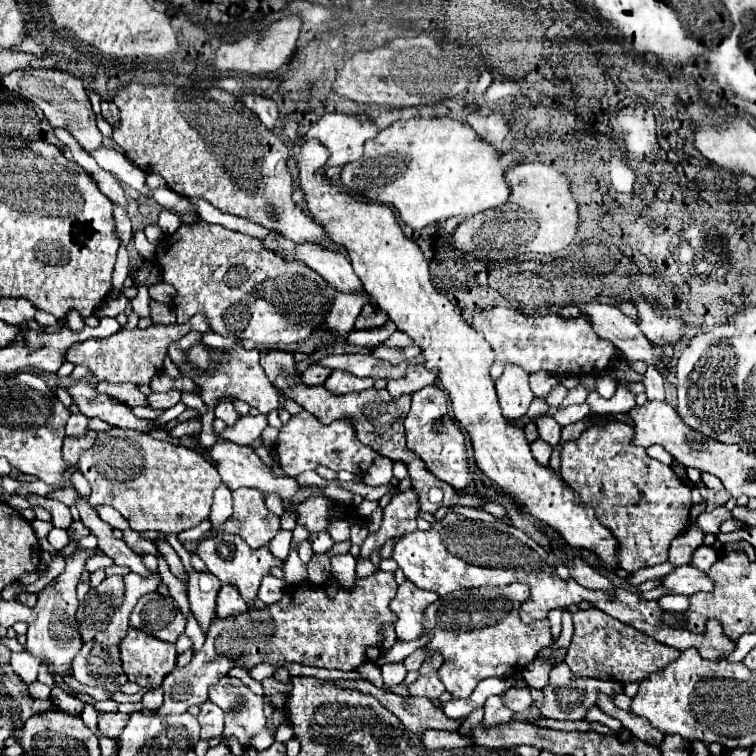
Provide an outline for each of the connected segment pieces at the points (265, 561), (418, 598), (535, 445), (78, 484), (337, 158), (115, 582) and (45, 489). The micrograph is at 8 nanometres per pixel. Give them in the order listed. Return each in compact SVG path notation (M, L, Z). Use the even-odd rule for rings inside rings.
M217 533L215 537L207 537L199 543L197 555L205 561L207 569L225 585L233 585L239 589L243 599L249 603L249 607L255 607L253 601L257 599L257 591L261 585L261 579L271 573L273 567L283 567L283 561L277 559L269 547L259 547L251 549L239 535L231 533Z
M411 581L399 585L395 599L391 601L391 611L395 611L395 633L403 641L413 641L421 635L421 609L433 603L439 595L431 591L417 589Z
M537 439L531 443L531 453L533 457L539 461L539 465L549 465L549 457L551 457L551 445L545 443L543 439Z
M75 471L73 473L73 485L75 485L75 489L77 489L77 493L83 497L83 499L87 499L89 497L89 493L91 493L91 489L89 489L89 483L87 483L87 479L83 479L81 477L81 473L79 471Z
M323 115L309 131L307 139L317 139L331 153L325 167L345 165L361 159L363 143L375 137L379 129L369 119L359 119L355 115Z
M111 575L95 589L89 589L83 603L77 609L77 625L83 641L93 639L99 631L107 629L111 615L123 603L123 577Z
M33 481L33 483L25 483L17 493L19 495L29 495L29 493L37 493L37 495L47 495L51 491L51 487L47 485L47 483L43 483L43 481Z

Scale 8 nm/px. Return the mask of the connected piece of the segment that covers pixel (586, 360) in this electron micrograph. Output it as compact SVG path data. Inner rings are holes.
M493 307L475 313L473 327L483 333L485 341L495 351L495 361L489 371L491 379L497 379L507 363L519 365L527 373L543 369L553 375L597 375L613 357L613 345L598 339L590 323L582 317L566 319L555 313L527 317L509 307Z

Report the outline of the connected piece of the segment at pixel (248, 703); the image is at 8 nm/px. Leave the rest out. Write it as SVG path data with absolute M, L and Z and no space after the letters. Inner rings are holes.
M229 675L221 677L209 689L209 701L219 705L225 713L221 743L229 745L229 739L237 737L243 749L247 749L251 747L253 737L265 729L263 699L255 695L241 679Z

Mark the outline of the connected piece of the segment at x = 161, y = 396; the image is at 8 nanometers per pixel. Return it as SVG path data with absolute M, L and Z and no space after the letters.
M173 389L173 391L167 391L167 393L151 393L147 397L147 401L153 409L169 409L169 407L173 407L181 401L181 391Z

